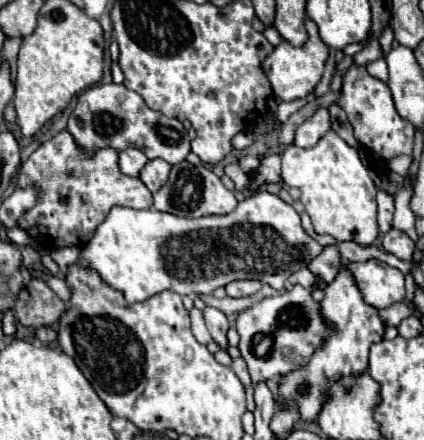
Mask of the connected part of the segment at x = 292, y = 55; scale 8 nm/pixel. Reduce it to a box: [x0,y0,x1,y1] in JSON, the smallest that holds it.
[262,19,328,101]

